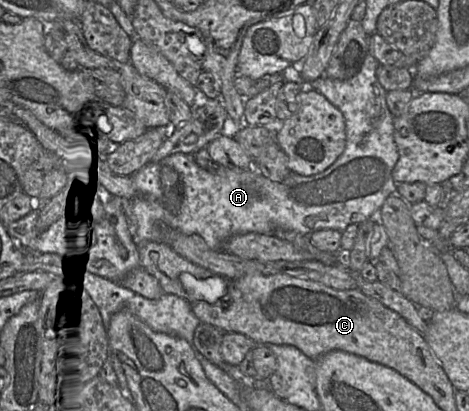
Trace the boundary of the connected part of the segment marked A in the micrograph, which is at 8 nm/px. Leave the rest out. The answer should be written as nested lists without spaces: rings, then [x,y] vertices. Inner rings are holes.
[[[369,51],[360,71],[346,80],[322,77],[306,82],[299,72],[299,64],[293,64],[282,73],[285,82],[293,81],[323,94],[344,115],[346,126],[346,147],[340,157],[326,170],[315,175],[300,175],[291,172],[283,181],[272,181],[258,170],[232,169],[215,165],[212,169],[200,167],[194,154],[175,153],[164,158],[160,163],[150,162],[136,171],[132,179],[137,195],[128,202],[124,201],[133,241],[137,246],[145,242],[162,242],[165,224],[178,229],[186,235],[199,235],[214,251],[222,251],[222,244],[231,236],[245,233],[273,234],[284,229],[308,235],[320,229],[335,229],[343,232],[348,225],[360,224],[372,217],[377,217],[387,197],[397,193],[397,183],[392,171],[399,160],[399,152],[394,139],[394,116],[387,105],[387,91],[378,80],[376,71],[380,63]],[[162,166],[176,170],[182,180],[184,193],[180,209],[176,215],[168,215],[163,205],[163,191],[160,182]]]

